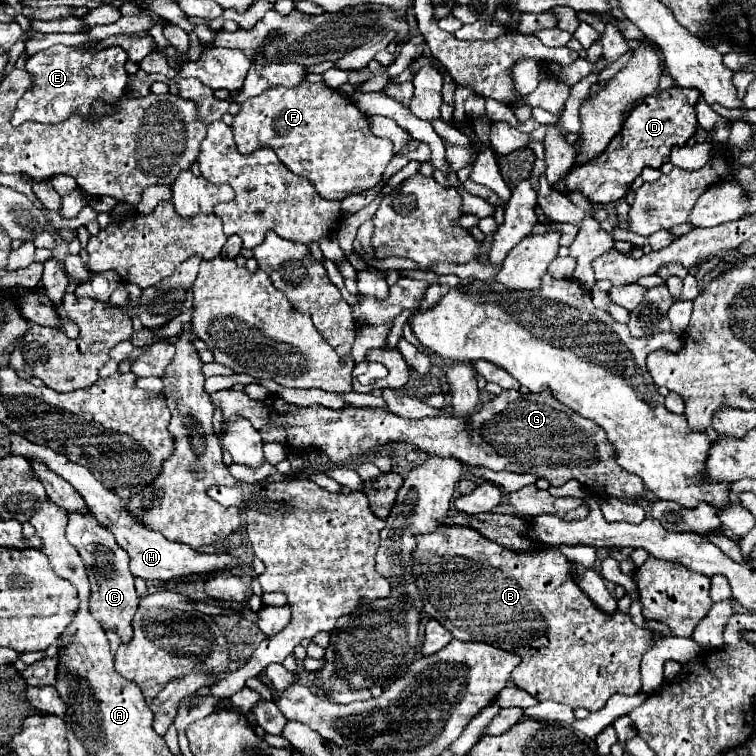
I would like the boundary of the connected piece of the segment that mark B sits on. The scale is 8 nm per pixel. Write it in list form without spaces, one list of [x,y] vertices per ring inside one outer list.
[[[441,526],[437,532],[417,536],[411,564],[425,614],[447,628],[453,638],[489,642],[517,654],[521,664],[511,672],[511,680],[533,698],[597,712],[615,692],[633,696],[641,690],[639,664],[641,656],[653,646],[653,638],[649,630],[637,628],[629,614],[605,616],[599,612],[567,576],[567,568],[569,562],[559,548],[537,546],[529,552],[517,552],[487,540],[467,526]]]

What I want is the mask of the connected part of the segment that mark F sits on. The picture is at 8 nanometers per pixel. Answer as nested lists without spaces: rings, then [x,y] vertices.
[[[301,82],[291,90],[269,88],[241,104],[231,128],[241,154],[251,154],[263,146],[275,150],[293,174],[307,178],[327,200],[343,200],[375,188],[393,158],[393,142],[373,136],[367,116],[357,104],[325,82]]]

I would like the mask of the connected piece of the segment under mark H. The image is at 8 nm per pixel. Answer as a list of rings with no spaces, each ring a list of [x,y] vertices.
[[[11,434],[11,454],[19,454],[19,456],[25,456],[29,460],[45,462],[53,472],[57,472],[61,478],[65,478],[83,496],[83,500],[89,504],[89,510],[95,514],[95,518],[113,532],[117,544],[129,554],[131,574],[135,578],[163,580],[165,582],[165,580],[181,578],[181,576],[189,576],[189,574],[207,574],[207,572],[217,572],[217,570],[231,570],[237,564],[237,558],[231,556],[231,554],[199,554],[193,548],[189,548],[187,544],[171,542],[163,534],[147,530],[143,524],[139,524],[127,512],[125,502],[117,494],[113,494],[111,490],[103,488],[87,468],[69,462],[63,454],[53,452],[51,448],[41,448],[37,444],[31,444],[29,440],[25,440],[19,434]]]

